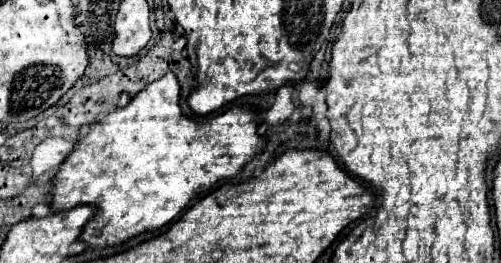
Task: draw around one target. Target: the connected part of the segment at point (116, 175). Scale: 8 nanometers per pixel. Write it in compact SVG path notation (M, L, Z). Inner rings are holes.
M167 73L165 77L153 81L141 93L137 93L127 107L101 119L75 145L73 153L57 171L53 179L53 211L73 209L77 205L97 207L97 215L85 225L81 233L81 239L89 247L119 245L133 235L167 225L185 207L189 207L193 199L207 193L213 187L213 183L235 177L243 169L243 165L265 147L267 139L257 131L259 123L255 109L235 105L227 109L223 115L205 121L195 121L193 117L181 113L179 95L181 87L173 73Z

